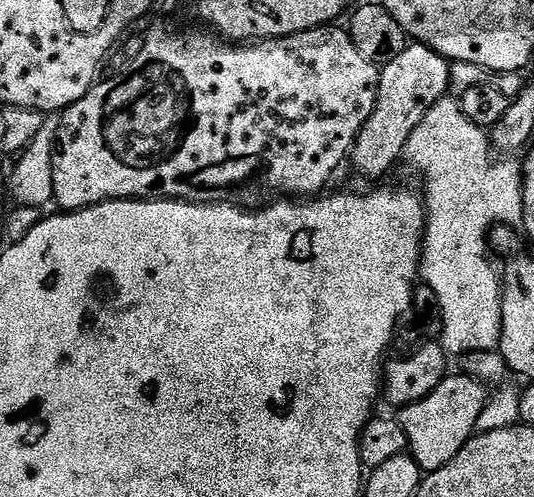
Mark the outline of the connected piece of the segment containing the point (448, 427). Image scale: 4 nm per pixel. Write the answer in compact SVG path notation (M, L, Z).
M465 372L447 373L430 395L408 403L397 411L396 420L404 428L408 450L424 472L433 472L448 464L478 430L480 412L484 412L488 390L479 379Z

